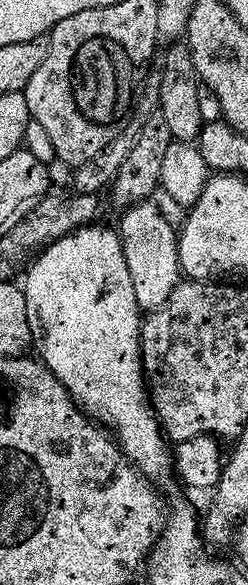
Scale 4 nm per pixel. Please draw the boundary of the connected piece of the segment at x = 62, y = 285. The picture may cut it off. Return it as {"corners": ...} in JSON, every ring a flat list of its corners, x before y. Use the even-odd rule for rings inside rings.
{"corners":[[100,226,80,227,47,244,37,254,41,255,33,261,28,276,22,279,34,351,36,347,35,354,40,362,48,366,54,377,58,377,60,384,72,396,73,403,111,432,120,450,141,475,164,475,173,470,174,455,152,409,146,386,144,356,140,354,142,312,134,297,134,281,130,281,130,269,126,269,119,234,113,228,111,231]]}

